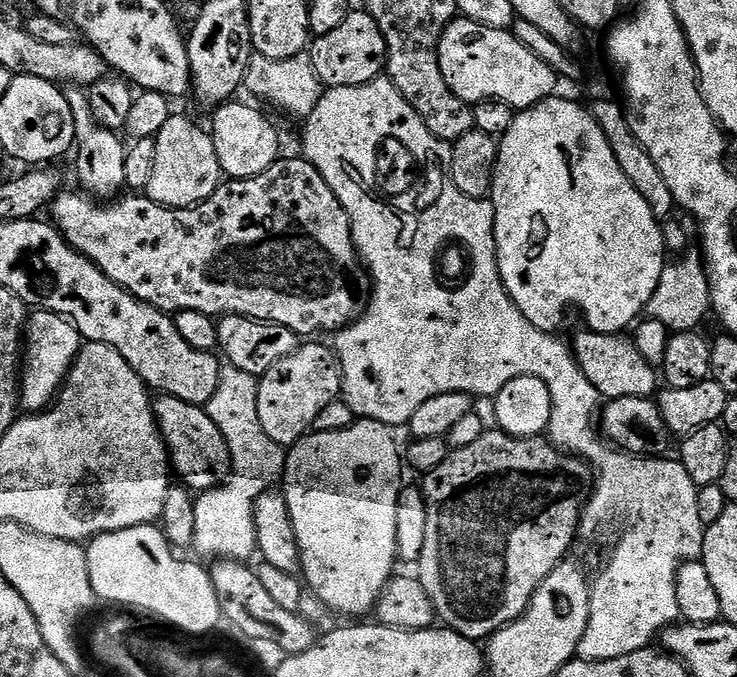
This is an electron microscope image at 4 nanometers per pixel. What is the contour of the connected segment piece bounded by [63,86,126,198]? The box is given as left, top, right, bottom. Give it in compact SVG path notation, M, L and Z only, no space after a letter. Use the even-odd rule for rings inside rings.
M68 86L63 89L70 114L74 118L74 153L76 152L76 176L80 179L79 187L93 198L116 198L125 187L126 178L126 144L117 133L111 132L94 118L90 110L88 93L83 87Z

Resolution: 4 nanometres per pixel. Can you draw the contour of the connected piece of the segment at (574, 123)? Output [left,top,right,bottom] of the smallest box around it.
[490,94,666,333]

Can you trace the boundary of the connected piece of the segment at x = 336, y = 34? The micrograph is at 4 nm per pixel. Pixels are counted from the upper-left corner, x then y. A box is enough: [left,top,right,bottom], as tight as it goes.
[310,10,388,89]

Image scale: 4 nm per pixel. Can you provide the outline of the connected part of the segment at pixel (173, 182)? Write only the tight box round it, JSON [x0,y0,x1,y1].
[146,114,222,208]

